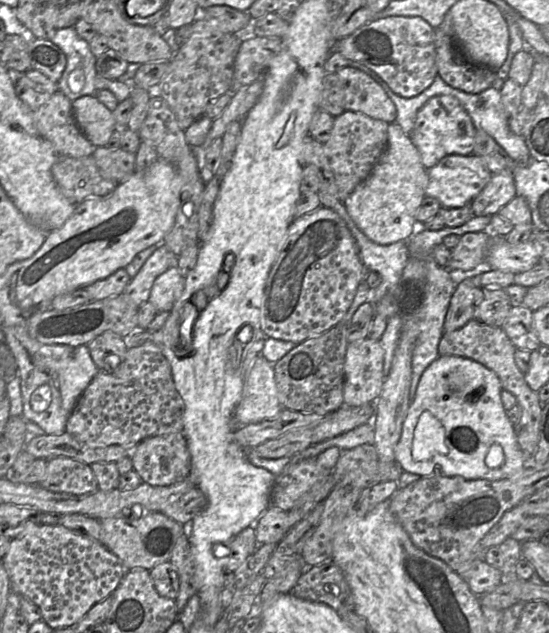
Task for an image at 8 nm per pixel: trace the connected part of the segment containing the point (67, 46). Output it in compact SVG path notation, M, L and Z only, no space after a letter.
M72 26L55 30L49 40L63 51L67 59L62 77L58 81L59 90L71 101L82 96L95 95L97 57L91 52L89 43Z

